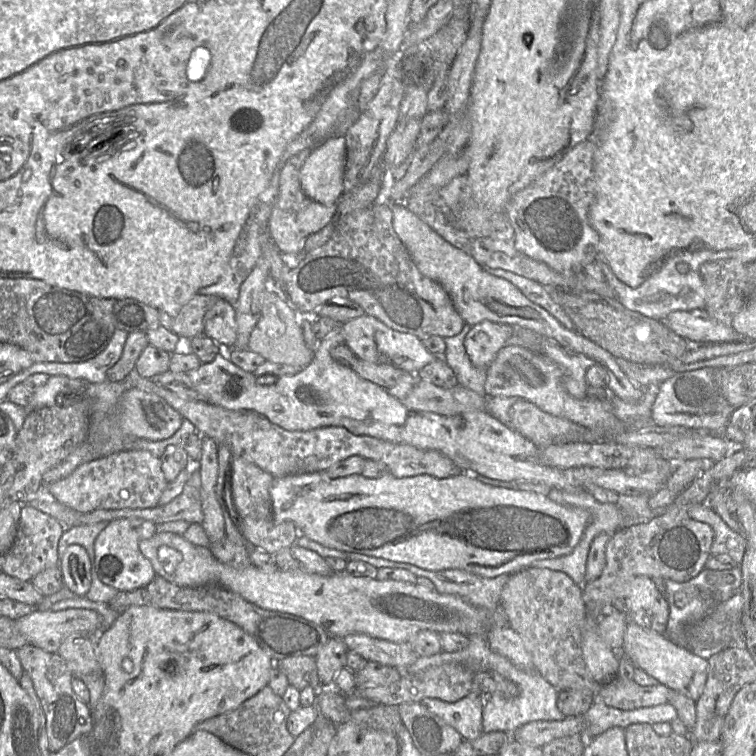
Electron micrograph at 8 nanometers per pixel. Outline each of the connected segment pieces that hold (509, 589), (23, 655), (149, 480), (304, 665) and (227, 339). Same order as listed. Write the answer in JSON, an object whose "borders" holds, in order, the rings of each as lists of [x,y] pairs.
{"borders":[[[[532,567],[525,568],[525,569],[519,571],[517,573],[514,573],[512,575],[510,575],[509,580],[507,581],[507,583],[505,584],[505,586],[504,586],[504,588],[502,590],[501,597],[500,597],[500,603],[502,604],[503,612],[507,617],[507,625],[512,627],[522,637],[522,639],[524,641],[524,644],[525,644],[525,647],[529,651],[529,653],[530,653],[530,655],[532,657],[532,660],[533,660],[533,663],[535,665],[536,671],[543,678],[545,678],[550,684],[552,684],[559,691],[566,690],[566,689],[583,689],[583,688],[592,689],[592,690],[596,691],[597,699],[598,699],[598,691],[599,691],[599,688],[600,688],[601,685],[599,685],[593,679],[593,677],[591,676],[591,674],[590,674],[590,672],[589,672],[589,670],[588,670],[588,668],[586,666],[586,663],[584,661],[583,654],[582,654],[582,631],[583,631],[584,621],[585,621],[585,618],[587,616],[586,604],[585,604],[585,600],[583,598],[583,589],[579,585],[577,585],[570,576],[568,576],[564,572],[555,571],[555,570],[551,570],[551,569],[548,569],[548,568],[532,568]]],[[[31,644],[15,651],[25,672],[30,676],[45,715],[47,747],[57,752],[75,739],[88,735],[93,727],[91,710],[74,693],[73,674],[65,660],[57,653],[49,653]]],[[[133,450],[84,463],[66,478],[45,485],[44,490],[59,503],[82,513],[90,513],[94,510],[155,508],[168,484],[160,458],[148,451]]],[[[297,656],[274,662],[274,666],[285,673],[290,686],[300,691],[306,687],[321,689],[315,657]]],[[[219,298],[208,310],[203,334],[219,345],[234,347],[237,339],[236,311],[228,301]]]]}

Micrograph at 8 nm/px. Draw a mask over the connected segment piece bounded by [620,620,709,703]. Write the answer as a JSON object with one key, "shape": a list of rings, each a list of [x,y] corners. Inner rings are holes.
{"shape":[[[633,621],[627,623],[620,653],[625,653],[637,667],[657,679],[660,684],[692,699],[695,703],[702,695],[708,679],[708,659],[678,645],[665,635],[646,630]]]}

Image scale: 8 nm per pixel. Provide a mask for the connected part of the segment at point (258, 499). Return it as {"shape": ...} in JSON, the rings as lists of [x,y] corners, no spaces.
{"shape":[[[234,456],[232,492],[239,530],[245,542],[252,547],[276,555],[284,548],[297,543],[301,534],[292,521],[278,521],[273,512],[270,488],[274,477],[257,465]]]}

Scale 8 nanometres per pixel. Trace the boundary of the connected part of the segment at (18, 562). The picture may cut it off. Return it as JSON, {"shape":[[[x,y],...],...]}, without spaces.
{"shape":[[[27,504],[22,505],[16,538],[4,555],[2,572],[30,582],[38,573],[58,566],[58,544],[63,533],[63,527],[55,518]]]}

